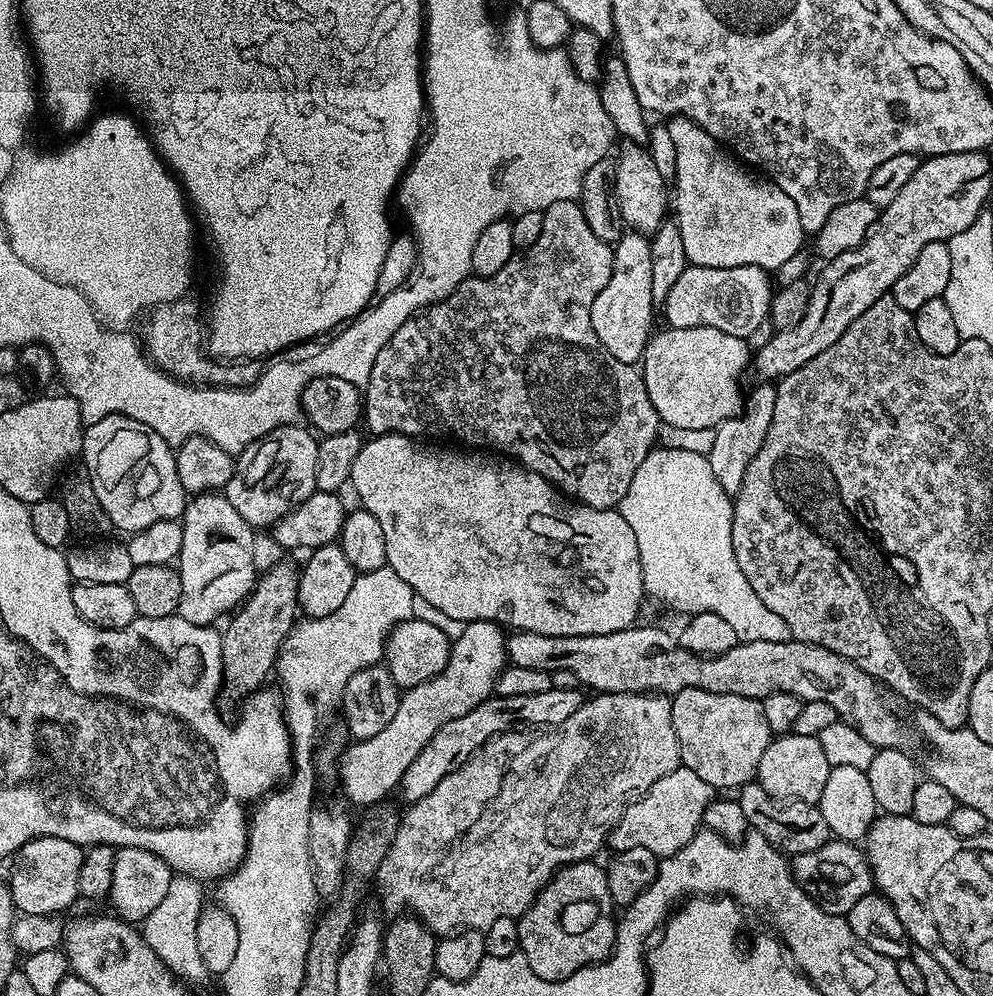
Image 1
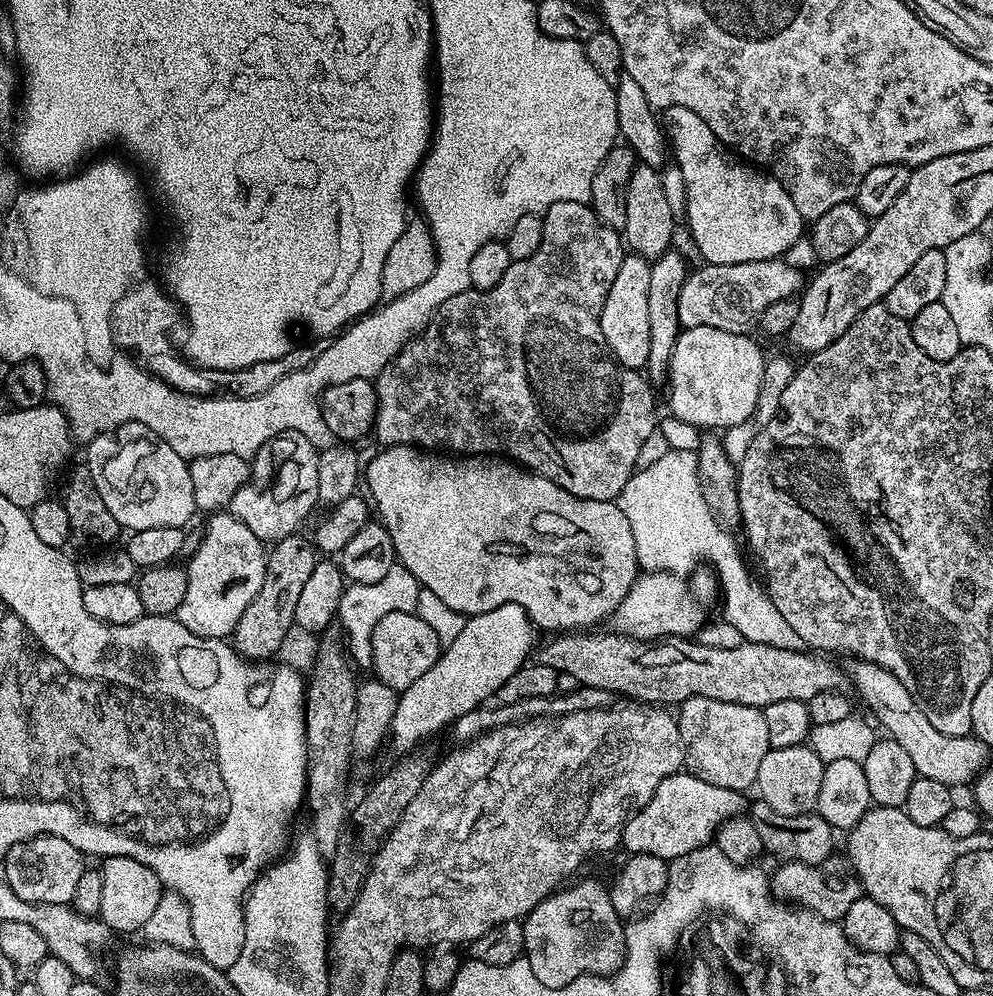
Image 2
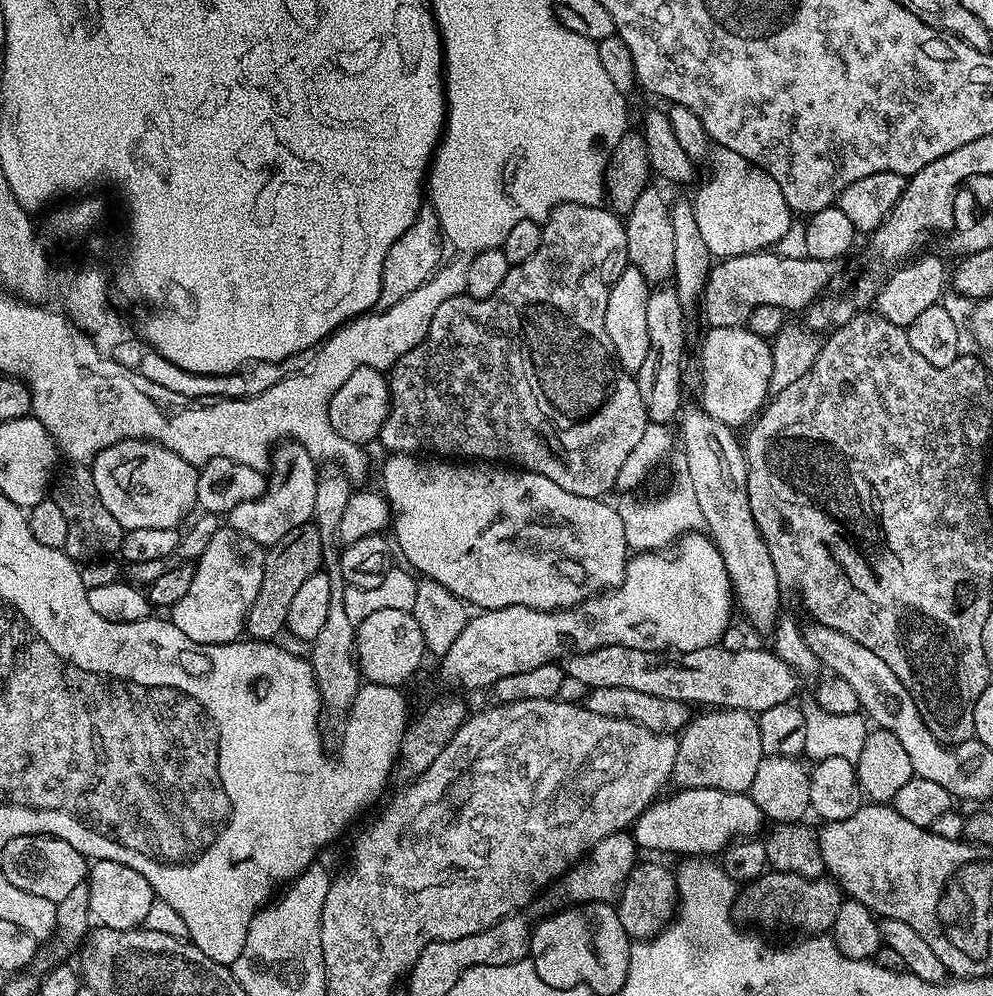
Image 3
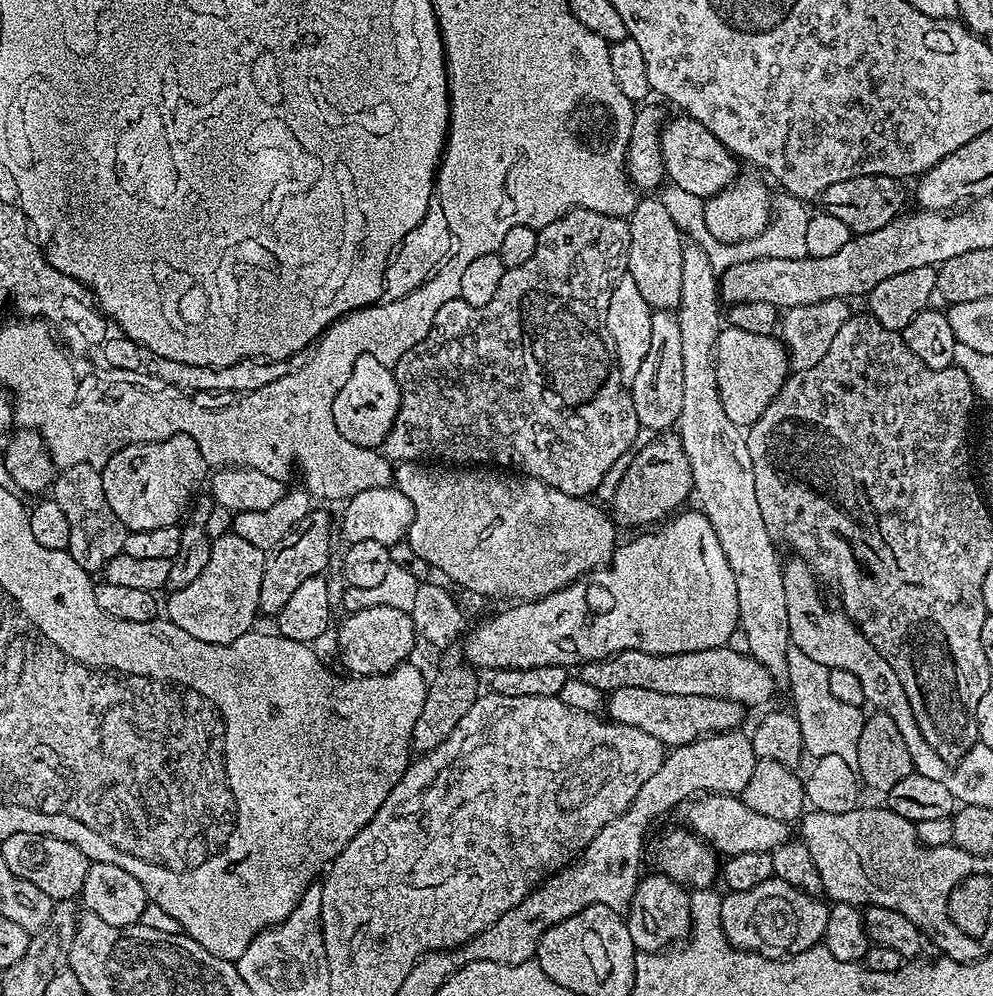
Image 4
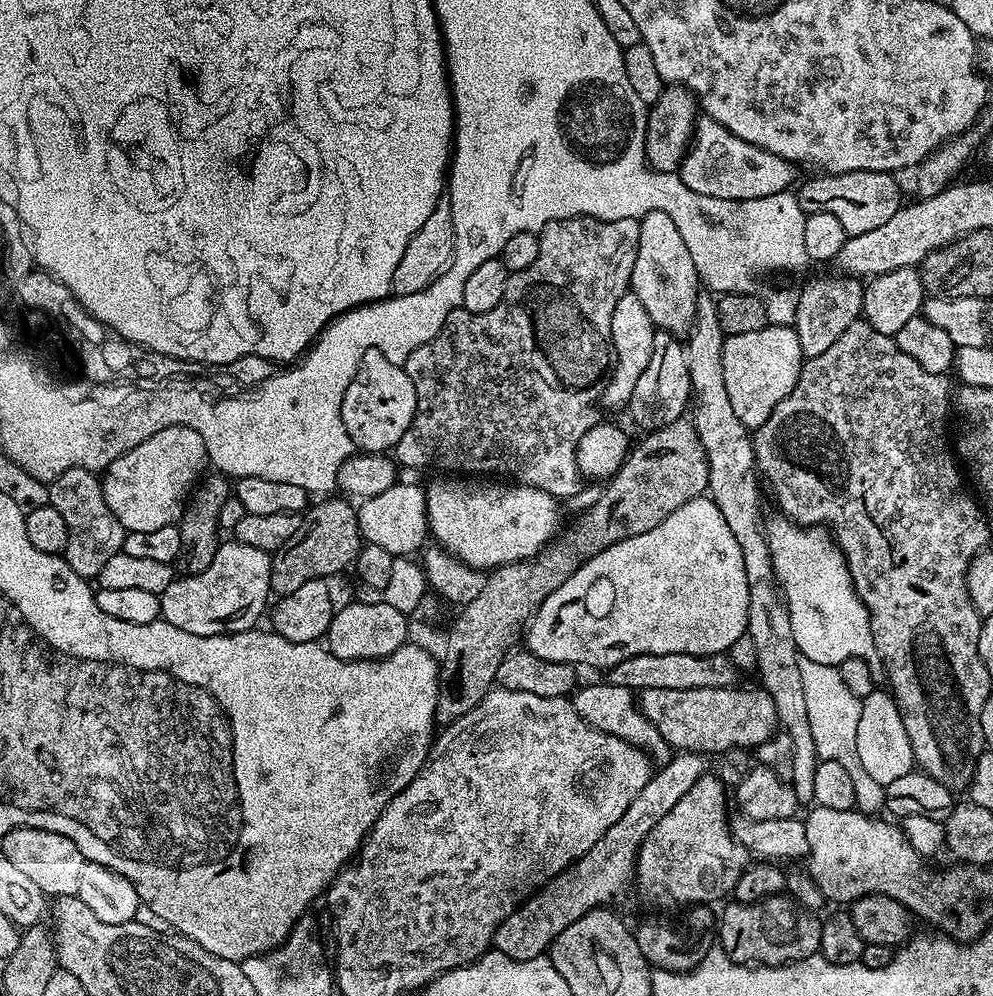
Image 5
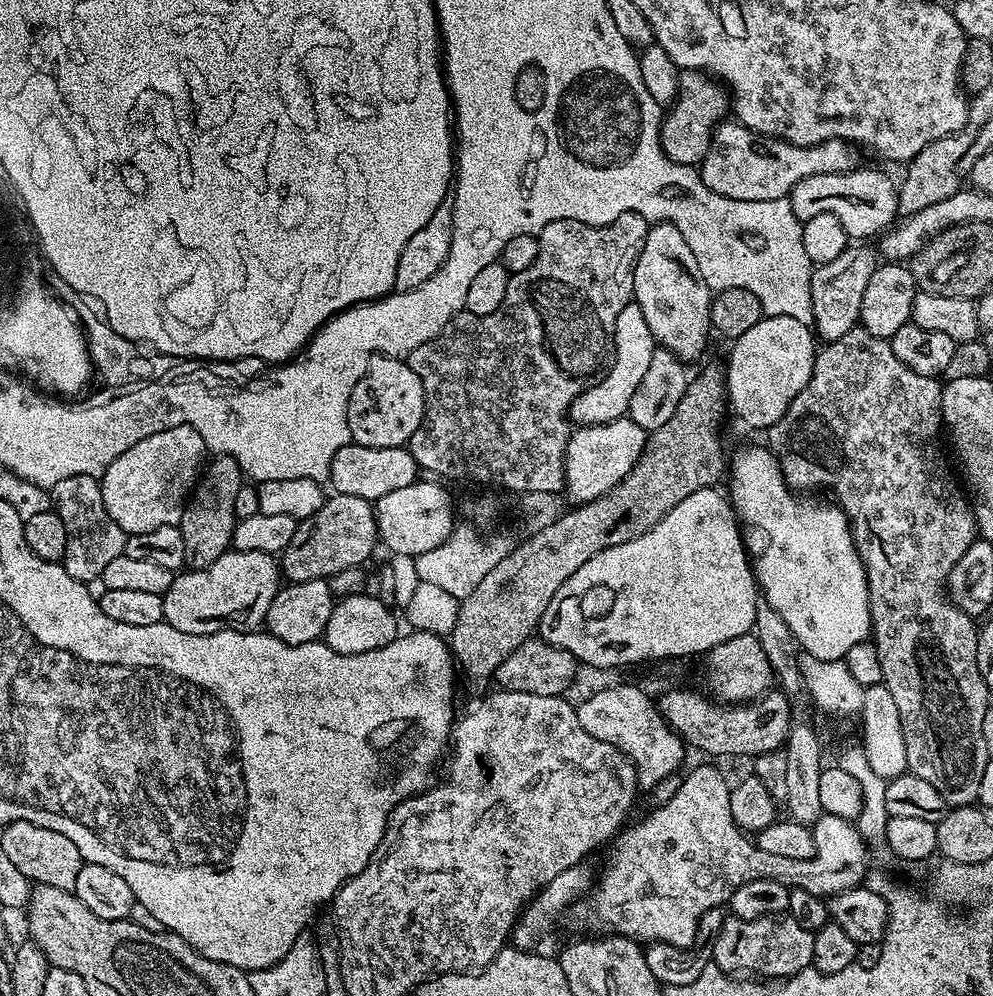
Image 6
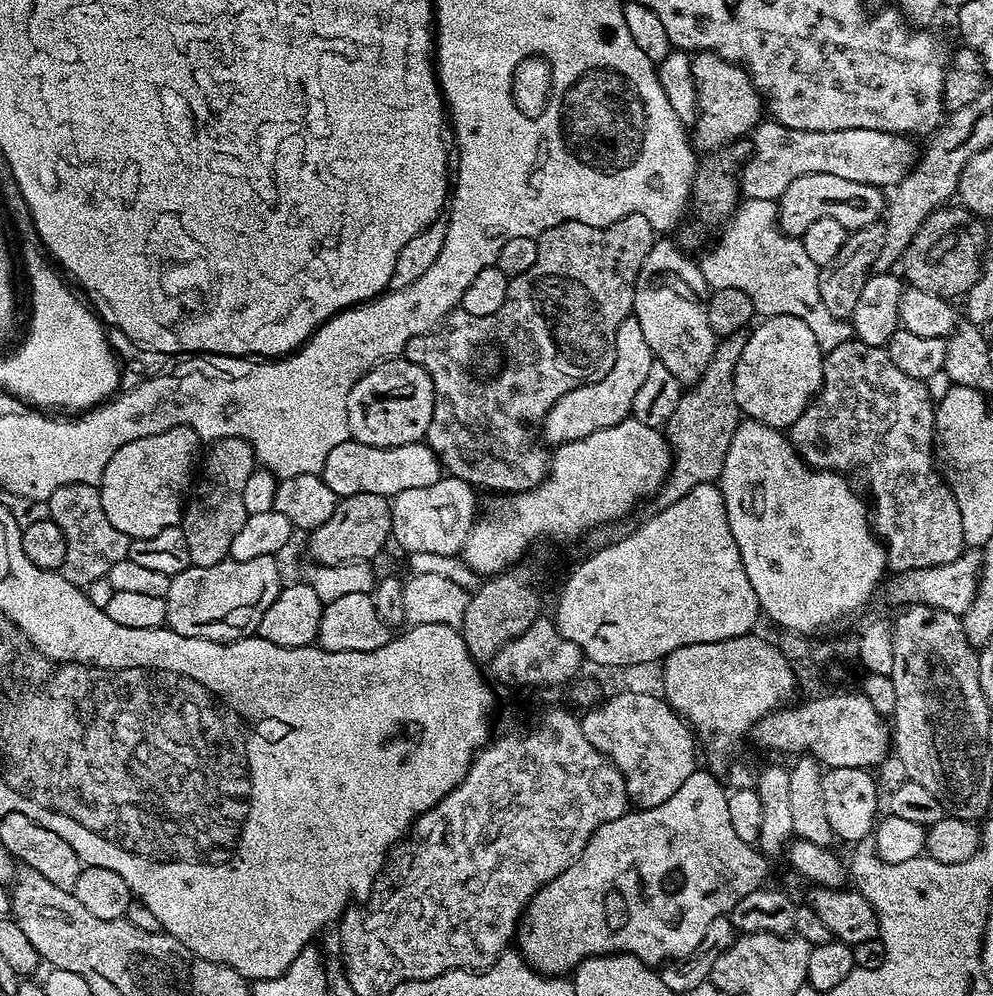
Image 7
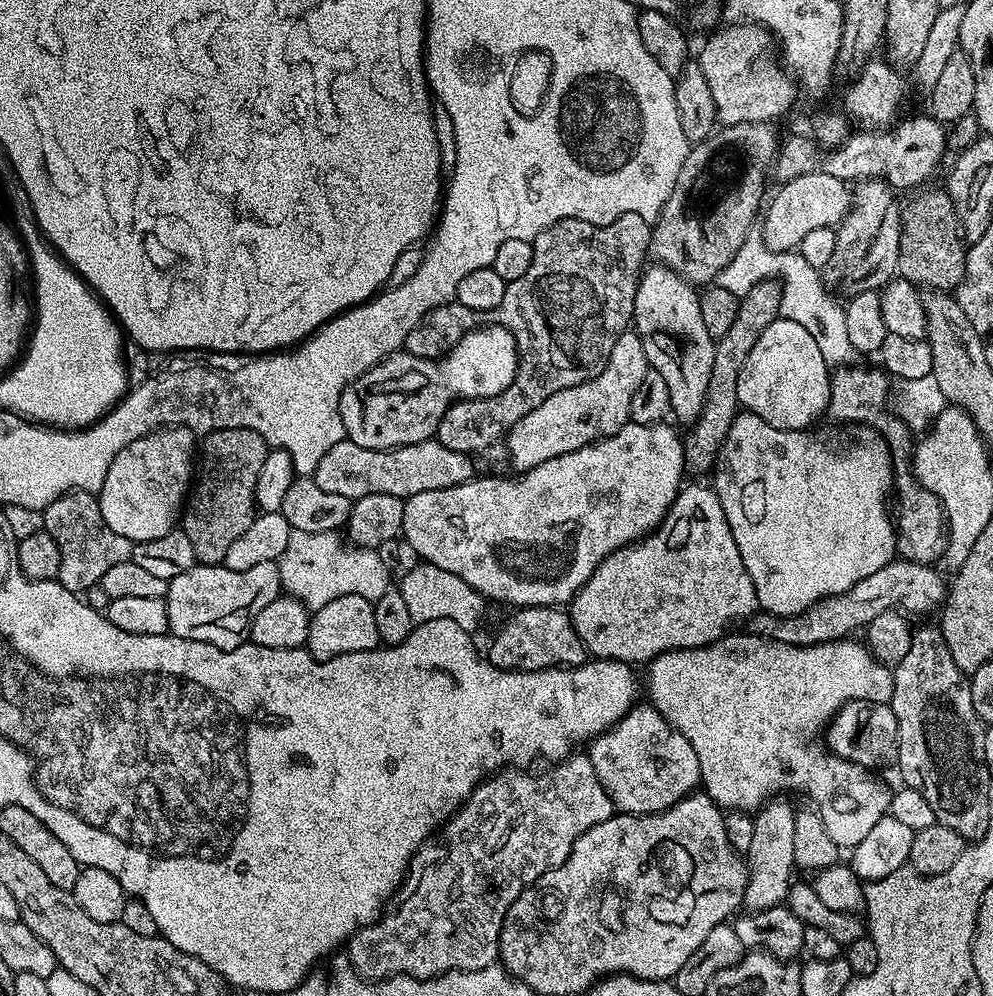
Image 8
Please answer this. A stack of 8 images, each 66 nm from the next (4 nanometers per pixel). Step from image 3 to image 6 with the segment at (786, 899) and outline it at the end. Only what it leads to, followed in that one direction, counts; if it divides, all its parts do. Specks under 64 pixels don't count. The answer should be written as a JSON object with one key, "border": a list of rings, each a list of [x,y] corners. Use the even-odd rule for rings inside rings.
{"border":[[[787,914],[763,916],[753,920],[743,920],[729,915],[720,933],[711,941],[710,948],[712,948],[711,963],[725,974],[757,972],[760,975],[757,977],[760,978],[768,978],[764,976],[787,978],[811,965],[814,934],[802,930],[802,926],[798,926],[798,922],[794,922],[794,918]]]}

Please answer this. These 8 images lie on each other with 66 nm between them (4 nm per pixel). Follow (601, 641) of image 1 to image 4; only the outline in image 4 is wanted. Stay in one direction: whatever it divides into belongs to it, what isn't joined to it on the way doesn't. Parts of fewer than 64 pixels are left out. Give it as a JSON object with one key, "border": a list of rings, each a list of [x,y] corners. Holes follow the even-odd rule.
{"border":[[[727,646],[682,654],[622,650],[601,660],[587,661],[580,670],[579,679],[590,682],[590,686],[598,686],[598,690],[605,694],[620,687],[638,686],[639,689],[651,689],[659,693],[706,695],[751,706],[766,703],[778,688],[778,681],[772,677],[770,670],[766,670],[766,666],[762,666],[762,662],[748,654],[734,653]]]}

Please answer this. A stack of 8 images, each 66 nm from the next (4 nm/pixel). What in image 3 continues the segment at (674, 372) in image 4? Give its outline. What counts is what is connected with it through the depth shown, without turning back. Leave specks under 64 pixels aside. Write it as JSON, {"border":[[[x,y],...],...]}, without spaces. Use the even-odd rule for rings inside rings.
{"border":[[[656,286],[648,293],[646,326],[650,330],[650,351],[646,362],[634,373],[649,421],[671,425],[679,417],[684,400],[684,339],[688,328],[684,325],[686,309],[675,287]]]}

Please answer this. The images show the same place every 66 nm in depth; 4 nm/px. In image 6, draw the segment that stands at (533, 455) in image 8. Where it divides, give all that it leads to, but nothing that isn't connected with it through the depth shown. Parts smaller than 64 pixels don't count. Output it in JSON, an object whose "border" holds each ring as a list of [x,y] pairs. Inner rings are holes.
{"border":[[[635,302],[628,304],[622,314],[618,314],[618,322],[614,326],[614,346],[616,355],[608,375],[594,386],[590,386],[568,408],[568,419],[576,426],[605,424],[627,417],[630,398],[634,398],[634,390],[638,390],[642,377],[650,366],[650,358],[654,358],[654,350],[658,347],[650,334],[650,326],[646,326],[646,318],[642,318],[642,310]]]}

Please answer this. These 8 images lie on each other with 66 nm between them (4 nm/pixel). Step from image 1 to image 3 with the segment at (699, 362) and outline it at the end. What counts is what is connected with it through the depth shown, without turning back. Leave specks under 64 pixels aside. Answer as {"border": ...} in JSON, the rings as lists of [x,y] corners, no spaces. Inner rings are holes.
{"border":[[[747,326],[709,327],[707,331],[704,341],[700,344],[698,404],[706,414],[718,418],[718,422],[736,430],[739,429],[739,424],[747,425],[764,408],[769,399],[772,345],[751,332]]]}

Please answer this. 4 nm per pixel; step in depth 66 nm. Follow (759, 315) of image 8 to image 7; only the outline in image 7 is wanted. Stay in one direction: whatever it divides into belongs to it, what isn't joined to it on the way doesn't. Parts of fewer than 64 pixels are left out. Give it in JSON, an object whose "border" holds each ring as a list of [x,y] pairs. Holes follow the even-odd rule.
{"border":[[[744,332],[721,337],[711,355],[710,366],[702,370],[702,378],[698,378],[681,395],[678,406],[674,406],[674,414],[670,414],[666,425],[668,447],[672,450],[672,468],[654,497],[657,509],[678,502],[678,498],[686,498],[694,486],[719,481],[722,462],[726,462],[726,450],[730,450],[730,438],[734,438],[734,430],[742,419],[740,407],[734,398],[734,370],[746,340]]]}

